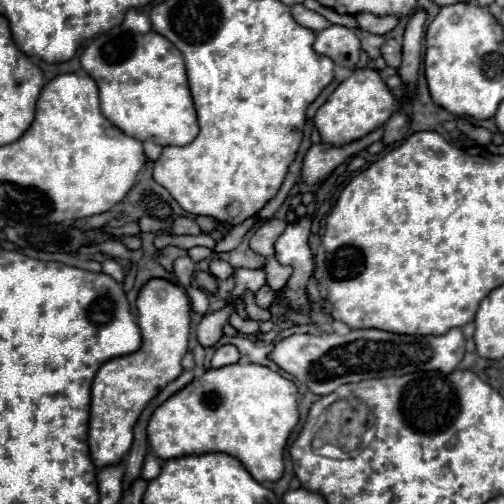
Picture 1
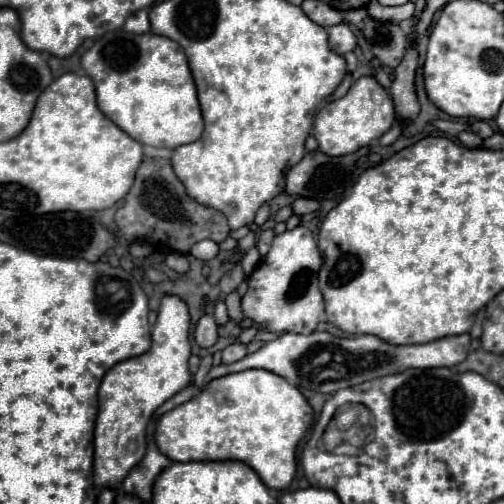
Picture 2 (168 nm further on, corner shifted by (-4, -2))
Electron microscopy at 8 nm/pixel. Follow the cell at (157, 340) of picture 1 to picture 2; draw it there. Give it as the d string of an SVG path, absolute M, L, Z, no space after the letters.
M178 296L160 300L158 318L152 326L152 346L146 354L128 358L112 366L98 390L98 418L94 430L94 484L118 490L122 478L142 460L146 452L146 426L152 412L188 386L190 370L190 314Z

